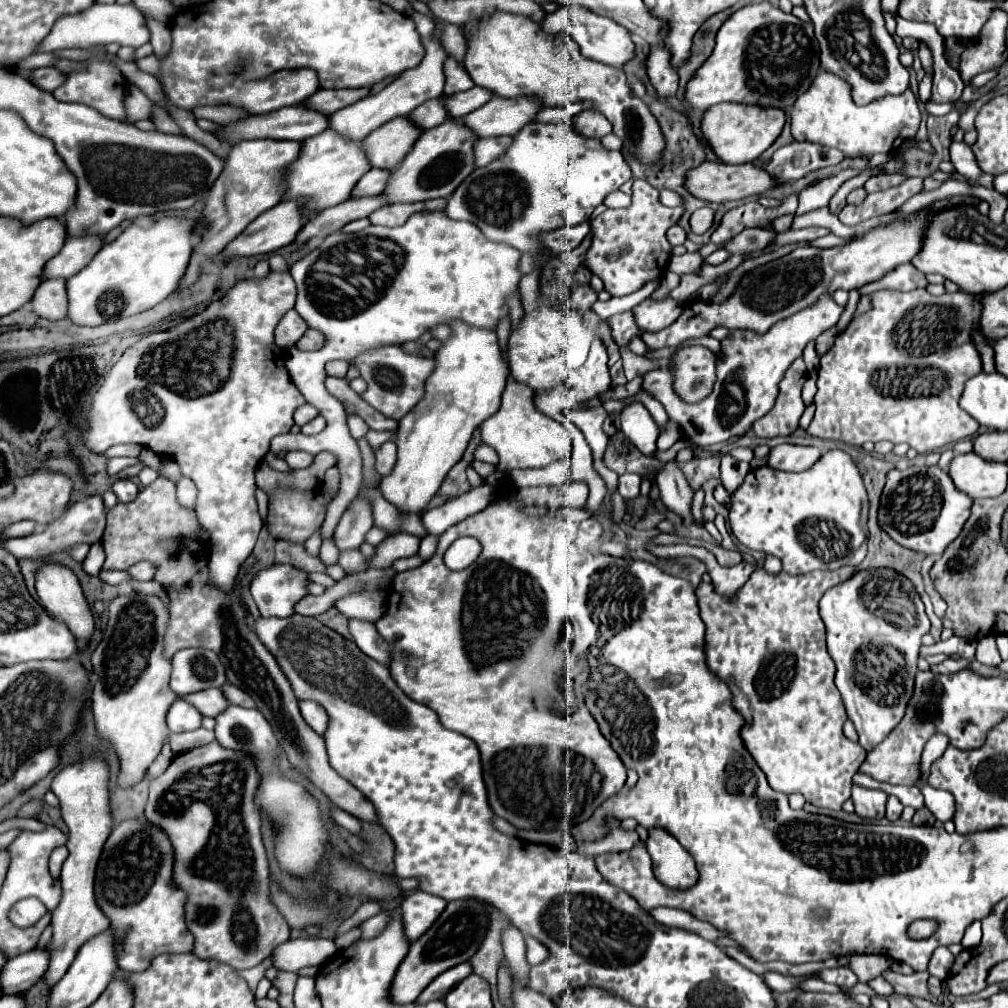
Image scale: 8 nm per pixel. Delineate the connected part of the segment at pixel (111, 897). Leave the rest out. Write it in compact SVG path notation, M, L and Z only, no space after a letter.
M141 816L129 818L113 828L99 860L95 896L101 910L111 920L117 938L121 938L121 952L117 948L117 962L125 972L141 972L149 968L153 958L161 954L193 952L193 934L189 934L185 926L185 890L173 886L169 878L173 878L173 846L169 846L169 838L165 838L165 834L157 830L157 826L149 826L149 822L145 822L145 818Z

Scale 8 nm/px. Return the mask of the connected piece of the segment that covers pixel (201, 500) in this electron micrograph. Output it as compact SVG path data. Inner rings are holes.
M271 270L265 278L251 278L251 280L237 282L233 288L227 290L227 294L221 300L211 302L201 314L195 314L195 316L187 318L185 322L173 326L171 330L153 332L153 334L143 336L141 340L137 340L135 344L131 344L125 350L123 358L111 368L111 372L107 376L107 382L93 394L91 410L89 410L89 416L87 416L87 432L83 434L83 444L87 448L91 448L93 452L105 452L107 448L111 448L115 444L139 444L139 446L147 446L149 450L153 450L157 454L173 458L181 466L181 474L187 476L187 478L191 478L195 482L195 486L199 490L197 502L195 502L195 514L197 514L199 524L211 536L211 562L209 562L211 578L213 578L213 584L217 588L221 588L223 592L227 592L227 594L233 594L233 582L235 582L235 576L239 572L239 566L253 552L253 546L257 542L257 534L263 528L261 516L257 512L257 502L255 502L255 470L257 470L257 464L269 452L271 438L277 436L277 434L287 434L291 430L291 426L293 426L293 412L295 412L295 408L301 406L301 404L305 404L303 394L291 382L289 370L285 366L289 352L285 348L279 348L275 344L275 340L273 340L275 326L285 316L285 312L289 312L295 306L295 294L297 294L297 290L295 290L295 282L291 278L291 272L289 270L285 270L285 272L273 272ZM137 410L147 410L147 426L141 422Z

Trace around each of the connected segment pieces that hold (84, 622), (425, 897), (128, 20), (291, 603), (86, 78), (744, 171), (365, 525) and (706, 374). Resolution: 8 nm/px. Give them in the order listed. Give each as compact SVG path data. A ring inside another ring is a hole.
M43 562L41 564L41 570L37 574L37 582L35 582L35 588L37 588L37 594L45 606L45 610L57 618L59 622L67 624L67 628L75 634L77 642L79 642L79 650L77 652L83 652L87 648L87 644L91 642L91 636L93 636L93 630L95 630L95 618L91 614L91 608L83 596L83 590L81 590L81 584L77 580L77 576L61 566L61 564L49 564L49 562Z
M415 890L411 896L407 896L401 902L403 932L407 940L415 942L417 938L421 938L431 928L431 924L439 918L445 906L447 902L443 898L437 898L423 890Z
M95 2L83 12L61 16L55 22L51 34L39 46L39 52L55 52L63 48L95 48L95 46L107 46L113 42L119 46L129 46L129 48L139 48L149 42L149 30L145 26L145 18L133 4Z
M271 566L253 576L251 594L263 618L289 618L295 614L295 604L309 594L307 584L305 572Z
M89 60L87 62L87 70L67 74L65 86L61 86L59 90L55 90L53 96L57 100L61 100L61 102L81 102L81 104L87 104L87 106L95 108L97 112L101 112L103 116L107 116L111 120L127 122L125 104L123 104L125 88L127 88L127 80L123 78L123 74L113 64L101 62L101 60Z
M703 162L697 168L689 170L685 176L685 188L699 200L705 202L729 202L729 200L741 200L747 196L755 196L755 194L763 194L767 190L771 190L775 186L775 180L763 170L757 168L753 164L717 164L717 162Z
M357 496L351 506L345 510L337 530L335 530L335 544L339 552L355 550L365 542L365 534L373 526L373 516L365 498Z
M703 346L683 348L673 354L675 390L685 402L699 402L713 390L715 356Z

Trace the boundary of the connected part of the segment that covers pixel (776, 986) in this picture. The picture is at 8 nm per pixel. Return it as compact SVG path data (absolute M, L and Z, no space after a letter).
M765 972L763 974L763 982L771 988L771 990L775 990L775 992L789 992L789 990L793 990L799 982L803 982L805 978L801 976L801 978L795 978L795 976L783 976L783 974L779 974L779 972Z

